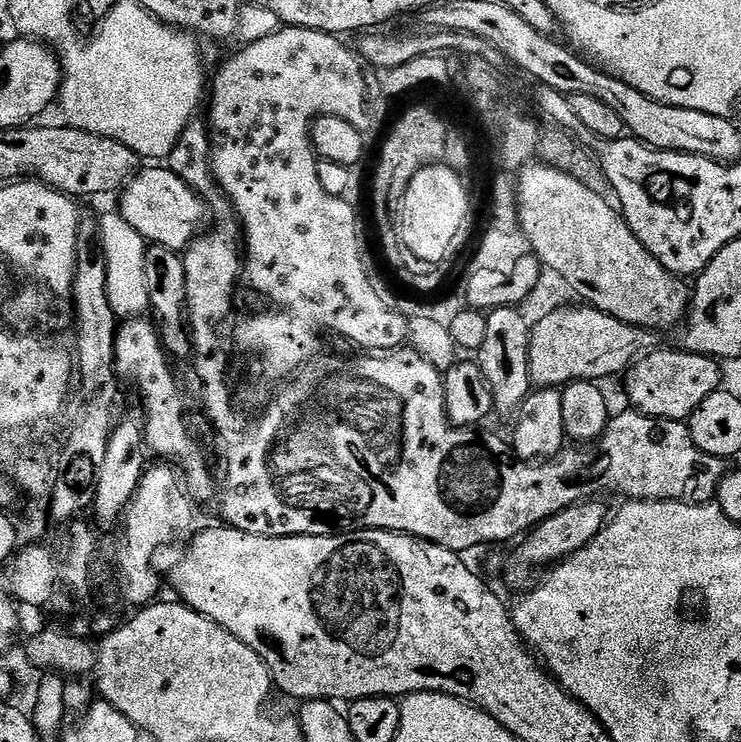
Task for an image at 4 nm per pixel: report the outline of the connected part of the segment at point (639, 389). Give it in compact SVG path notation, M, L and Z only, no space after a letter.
M662 348L641 356L628 369L626 373L626 379L628 379L628 400L632 403L629 405L635 411L641 412L643 416L653 416L659 420L679 420L684 422L694 414L694 410L698 410L698 406L702 406L702 402L706 402L706 398L710 398L710 394L714 394L721 387L721 365L711 356L699 356L696 352L683 350L671 352L668 348Z

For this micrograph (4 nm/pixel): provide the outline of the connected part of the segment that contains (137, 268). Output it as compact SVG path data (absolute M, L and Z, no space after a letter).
M112 210L99 217L99 251L106 266L106 298L110 298L110 310L121 321L140 318L150 309L150 290L146 286L146 250L150 247L147 240L122 218L119 211Z

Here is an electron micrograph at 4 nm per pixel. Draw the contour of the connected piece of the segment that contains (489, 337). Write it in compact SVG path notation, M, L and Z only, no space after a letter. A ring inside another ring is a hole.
M519 307L494 308L487 313L486 338L482 341L480 351L474 356L475 363L480 365L480 372L488 383L493 409L504 416L509 415L508 417L519 412L533 387L533 382L529 378L528 362L530 320L527 320L520 311Z

